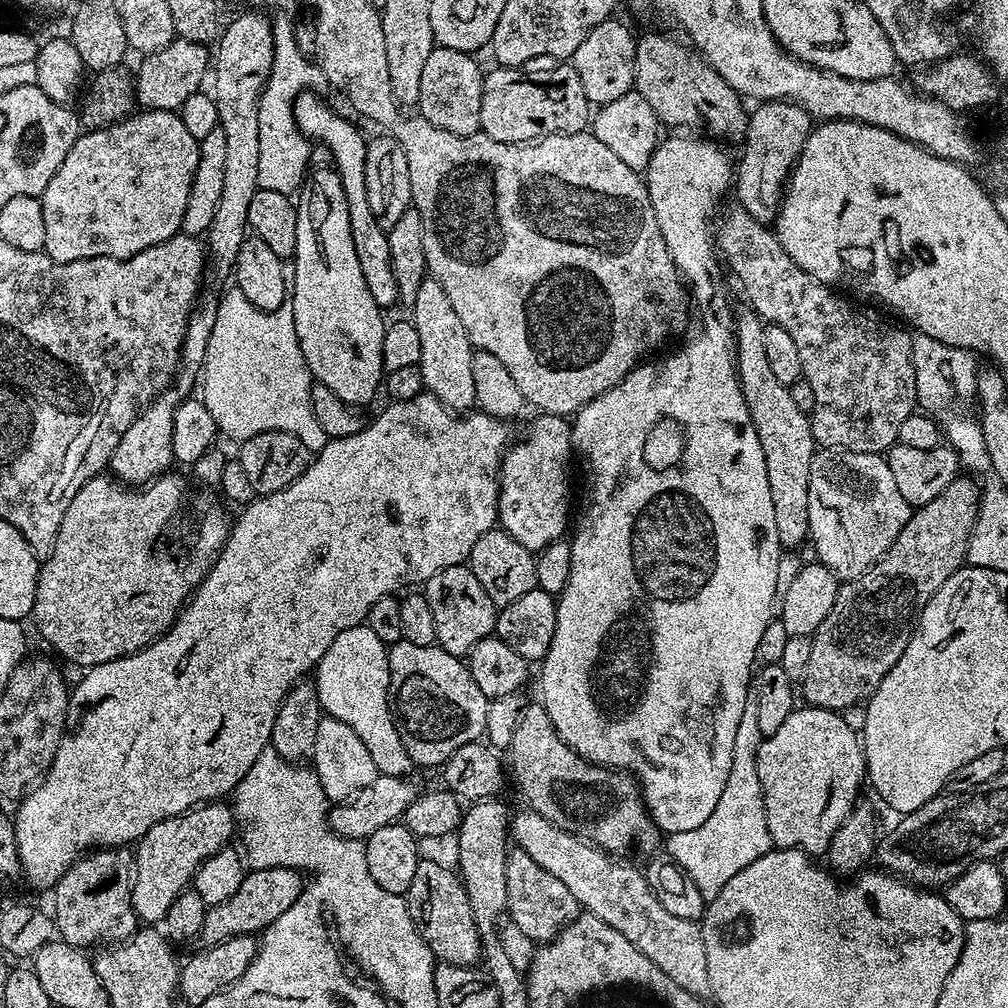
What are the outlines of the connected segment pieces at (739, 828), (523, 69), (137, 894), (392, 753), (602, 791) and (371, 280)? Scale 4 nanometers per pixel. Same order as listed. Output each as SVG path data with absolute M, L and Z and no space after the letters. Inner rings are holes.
M748 704L748 712L742 712L742 718L738 718L734 758L730 758L730 778L726 778L726 786L722 790L722 798L718 798L718 806L714 806L714 814L694 830L667 833L667 855L679 864L685 874L694 878L694 886L698 886L705 902L718 898L718 894L722 894L722 886L726 886L738 870L746 870L750 862L758 862L758 858L773 851L770 826L766 826L762 782L758 782L756 751L763 739L762 730L758 730L758 704Z
M543 56L513 68L496 66L493 69L493 72L484 72L480 132L494 138L494 142L526 144L541 140L543 136L553 136L559 132L582 132L589 127L590 105L582 90L582 82L571 63L555 56Z
M224 802L199 805L183 816L166 818L158 826L150 826L134 848L134 875L132 877L132 905L137 921L148 926L159 925L166 918L174 898L193 883L200 864L225 847L237 831L236 818Z
M362 623L350 626L350 630L342 630L342 634L330 642L330 650L326 650L326 654L322 654L316 663L314 683L323 715L346 722L346 726L362 738L362 746L366 746L370 758L374 758L379 775L408 776L414 765L406 754L406 746L402 746L398 726L392 716L388 694L391 673L388 648L380 641L378 634L368 628L367 623Z
M530 702L524 707L518 718L518 730L514 730L512 746L507 749L506 756L510 761L511 779L512 776L516 779L521 794L528 799L527 807L542 814L542 818L554 822L554 826L574 834L579 840L595 844L603 852L617 858L631 857L628 856L631 852L652 854L659 849L656 848L659 844L661 847L662 833L648 814L648 807L644 805L644 793L640 791L636 777L631 772L582 758L560 737L554 722L550 722L550 714L546 714L543 703Z
M315 91L304 92L294 102L294 118L300 131L309 141L321 140L332 155L334 171L340 176L346 190L346 202L350 210L350 230L354 238L354 250L358 254L358 266L362 266L362 278L366 278L366 290L382 310L388 310L398 301L398 282L394 280L394 266L390 264L388 233L378 226L370 201L366 199L366 136L363 136L344 116L339 116L324 100L316 97Z

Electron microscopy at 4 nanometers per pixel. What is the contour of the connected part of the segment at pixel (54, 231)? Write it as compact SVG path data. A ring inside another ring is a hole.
M157 108L140 110L116 124L85 131L74 142L74 146L70 146L70 154L66 154L62 166L58 166L54 178L50 178L50 182L44 191L42 218L46 218L46 242L43 252L50 258L54 258L54 262L62 262L63 264L75 260L85 260L86 258L98 258L99 256L113 256L119 260L124 260L126 257L138 254L150 246L158 246L158 242L166 242L166 238L177 235L182 229L182 218L186 214L186 202L190 198L194 174L198 170L199 153L199 139L186 130L186 126L180 121L179 115L176 112L163 112Z

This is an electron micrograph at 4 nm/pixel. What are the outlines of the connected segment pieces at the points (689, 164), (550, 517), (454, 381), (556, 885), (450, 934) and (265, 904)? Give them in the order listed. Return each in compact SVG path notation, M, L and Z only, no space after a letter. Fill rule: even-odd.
M672 134L669 140L661 139L657 143L646 169L646 183L650 202L654 206L654 216L658 218L658 230L662 230L662 238L674 258L676 268L686 281L695 303L697 300L700 304L708 304L716 296L718 247L714 239L714 221L717 219L718 209L721 207L719 200L727 192L729 195L734 184L734 160L733 157L731 160L720 149L723 147L719 143L713 142L711 139L687 140L684 136L687 135Z
M540 414L537 417L529 426L524 440L517 444L515 441L500 462L500 493L496 511L499 527L534 554L569 531L574 461L571 423L562 416Z
M425 278L422 286L418 286L418 298L414 298L410 312L412 324L418 330L418 342L422 342L419 366L425 389L431 396L438 397L449 410L471 409L476 403L474 349L466 334L466 326L462 326L446 290L442 290L442 282Z
M513 847L506 858L506 902L507 915L533 942L552 940L578 914L574 894L566 890L566 885L558 882L550 870L544 870L534 858L530 858L530 854L518 847Z
M420 859L418 870L414 870L414 879L410 881L410 890L406 894L410 918L414 918L418 934L422 934L426 946L430 946L433 957L439 963L476 966L481 963L482 953L474 910L464 889L464 881L453 869L452 872L436 860Z
M252 868L242 878L242 886L238 886L238 890L234 890L226 902L209 907L206 920L202 922L199 943L207 946L226 938L263 933L275 922L278 914L286 914L286 910L290 910L305 883L305 877L292 868Z

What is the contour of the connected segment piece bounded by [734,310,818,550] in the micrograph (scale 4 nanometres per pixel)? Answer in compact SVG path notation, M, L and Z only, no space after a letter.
M751 310L735 313L736 377L740 380L742 398L750 410L758 442L762 442L762 458L766 458L766 478L770 482L770 499L774 501L774 522L778 526L778 538L788 550L796 550L809 539L808 487L810 486L810 462L818 451L812 437L812 421L809 413L798 410L789 385L778 382L766 359L765 325Z

